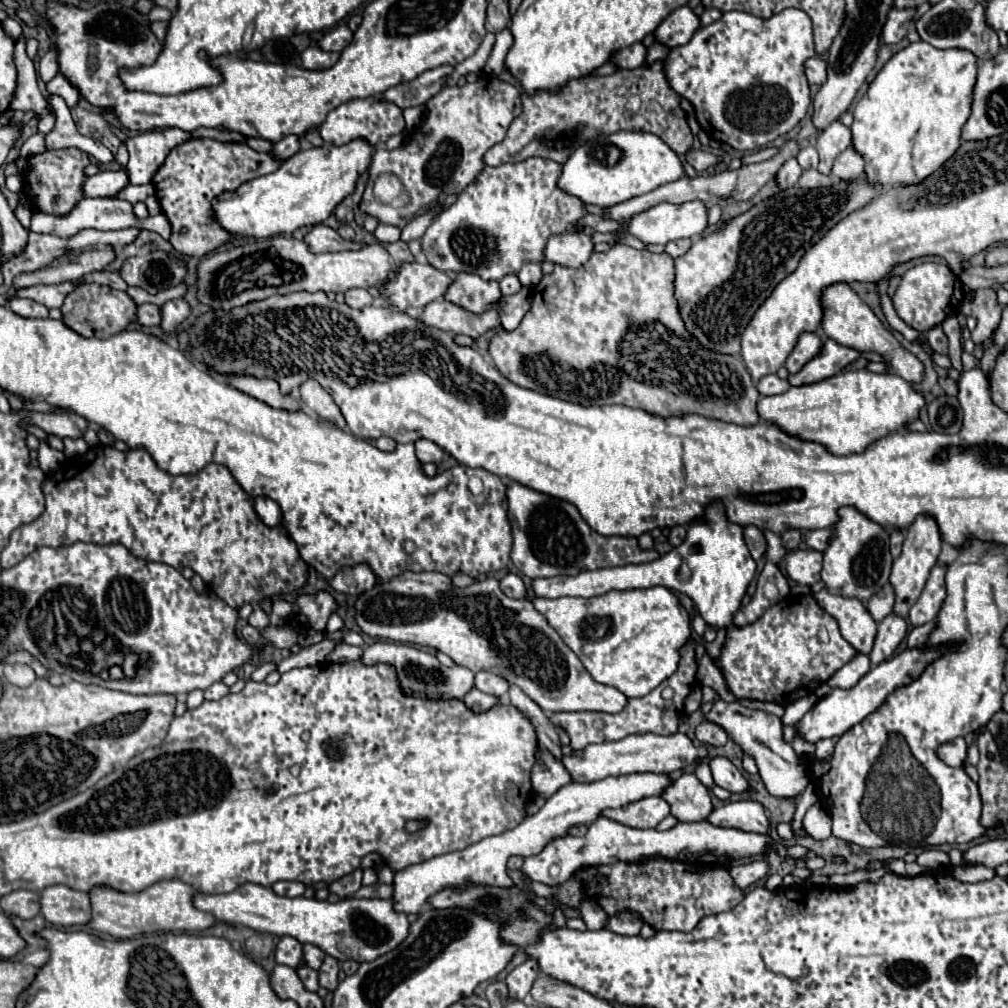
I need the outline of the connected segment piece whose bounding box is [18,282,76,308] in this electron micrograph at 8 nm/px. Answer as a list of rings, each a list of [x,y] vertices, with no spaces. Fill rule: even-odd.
[[[70,282],[56,284],[56,286],[30,286],[30,288],[18,290],[18,296],[32,298],[32,300],[44,304],[46,308],[60,308],[66,294],[72,292],[74,288],[76,288],[76,284],[70,284]]]

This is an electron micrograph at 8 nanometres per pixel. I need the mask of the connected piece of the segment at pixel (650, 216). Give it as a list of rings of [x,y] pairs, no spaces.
[[[700,200],[694,202],[684,202],[684,204],[658,204],[650,210],[644,210],[630,218],[624,226],[620,226],[616,232],[618,234],[628,234],[644,244],[668,244],[672,240],[680,238],[694,238],[702,234],[706,228],[706,204]]]

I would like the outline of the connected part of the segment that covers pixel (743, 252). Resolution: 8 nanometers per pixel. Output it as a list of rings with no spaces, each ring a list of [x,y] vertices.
[[[864,178],[852,184],[836,182],[832,188],[816,188],[816,190],[804,190],[794,186],[752,206],[742,216],[736,216],[734,220],[724,224],[722,230],[696,240],[684,256],[674,260],[676,266],[674,296],[686,330],[708,350],[730,356],[740,354],[742,332],[750,324],[750,318],[756,314],[758,306],[762,306],[762,302],[772,294],[774,286],[778,286],[782,278],[786,278],[798,268],[802,254],[806,254],[806,250],[814,246],[814,242],[818,242],[836,222],[840,222],[850,212],[868,204],[870,198],[880,190],[882,190],[880,186],[868,184]]]

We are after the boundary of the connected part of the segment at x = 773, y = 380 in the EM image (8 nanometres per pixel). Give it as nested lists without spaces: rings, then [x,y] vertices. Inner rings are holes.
[[[770,374],[770,376],[764,376],[756,388],[762,396],[770,396],[770,394],[784,394],[790,388],[790,384],[788,380],[780,380],[776,374]]]

